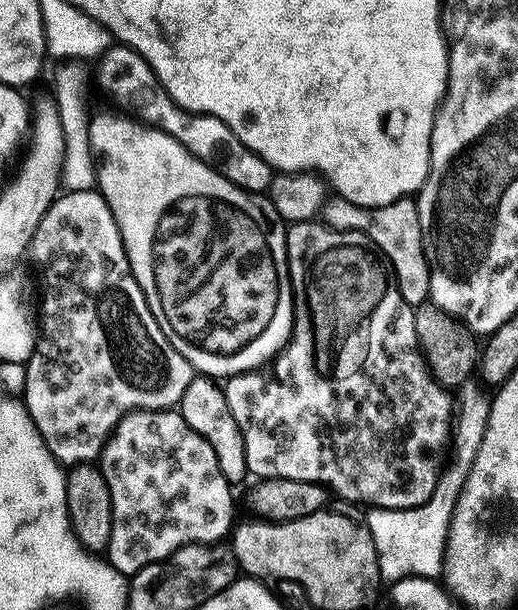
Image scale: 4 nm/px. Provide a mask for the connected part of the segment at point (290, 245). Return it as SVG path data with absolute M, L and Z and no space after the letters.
M319 220L311 221L294 221L287 226L286 229L286 255L288 256L288 278L292 281L292 312L294 314L294 324L292 326L292 338L289 339L287 345L284 346L282 352L275 358L276 377L263 377L263 372L253 371L251 373L240 373L236 377L227 378L223 382L222 388L226 397L226 404L230 407L230 412L234 415L234 420L238 423L238 429L242 433L242 440L245 444L245 467L247 472L256 479L267 479L269 477L277 477L278 479L294 479L295 481L312 481L315 485L323 485L327 487L333 494L336 493L344 501L361 501L364 507L404 509L417 508L419 505L426 503L431 497L431 493L435 489L436 480L438 478L438 467L436 469L436 460L444 453L450 445L450 438L454 432L454 397L448 393L449 390L432 378L432 373L428 370L428 362L424 360L424 354L420 352L420 344L418 343L418 335L414 331L414 309L408 304L407 297L402 295L402 291L398 291L398 283L396 276L392 273L392 266L388 264L388 260L384 258L383 253L376 248L376 244L368 238L364 233L353 233L351 231L341 231L338 229L330 229L327 225Z

